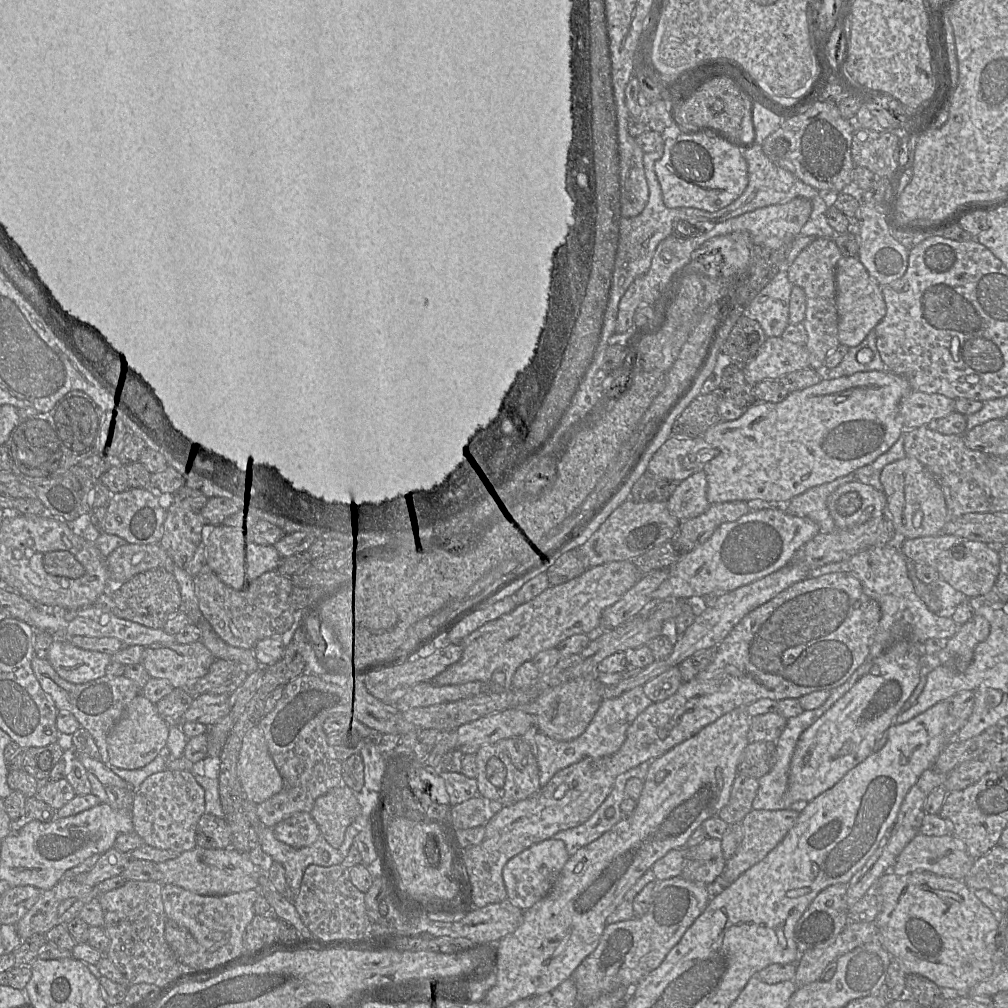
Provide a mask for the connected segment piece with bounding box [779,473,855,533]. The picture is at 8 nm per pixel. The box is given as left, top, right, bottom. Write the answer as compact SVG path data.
M854 473L810 488L779 508L790 515L812 520L818 525L819 533L831 533L836 526L828 510L827 499L838 487L851 481L855 481Z

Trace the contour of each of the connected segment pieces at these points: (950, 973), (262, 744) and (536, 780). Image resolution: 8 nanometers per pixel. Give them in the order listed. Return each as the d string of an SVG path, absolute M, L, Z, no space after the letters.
M889 871L878 880L873 890L881 896L881 910L874 920L876 940L898 961L905 974L921 975L939 988L955 989L960 996L967 996L971 987L1001 970L1003 948L998 949L995 945L1000 934L998 917L964 880L939 876L929 871L915 871L906 875Z
M259 726L252 727L242 740L237 775L246 798L254 804L269 799L283 788L283 779Z
M529 735L515 736L493 744L481 746L477 753L477 783L479 795L490 801L497 801L504 806L515 804L536 794L543 785L540 784L539 767L531 745Z

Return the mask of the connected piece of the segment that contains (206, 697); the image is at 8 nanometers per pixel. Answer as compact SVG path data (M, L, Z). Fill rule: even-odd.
M206 693L195 697L181 723L197 722L207 726L215 724L229 712L230 694Z

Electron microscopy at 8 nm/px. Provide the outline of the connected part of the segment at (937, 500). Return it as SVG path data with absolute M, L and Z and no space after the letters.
M906 456L887 464L880 474L896 534L901 539L936 536L948 520L947 506L941 486L930 471L916 458Z

